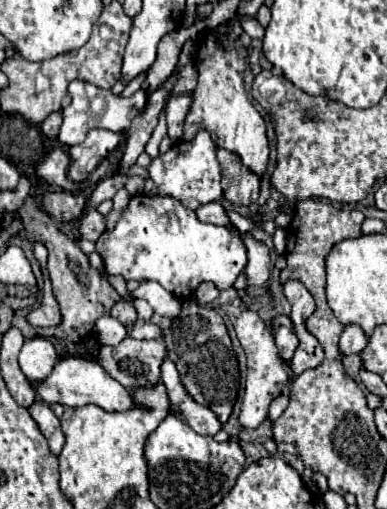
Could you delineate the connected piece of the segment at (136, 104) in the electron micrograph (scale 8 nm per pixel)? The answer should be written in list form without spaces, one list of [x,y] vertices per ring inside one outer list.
[[[82,79],[72,81],[70,87],[68,87],[68,93],[72,97],[72,101],[66,109],[62,109],[64,123],[62,123],[60,133],[58,133],[58,141],[64,143],[64,145],[82,143],[86,133],[90,129],[96,129],[96,127],[108,129],[108,131],[114,131],[114,133],[128,129],[130,121],[136,115],[140,115],[139,112],[144,110],[148,99],[148,95],[143,90],[138,90],[130,97],[122,97],[122,95],[114,95],[110,89],[100,89],[100,87],[96,87],[88,81],[82,81]]]

